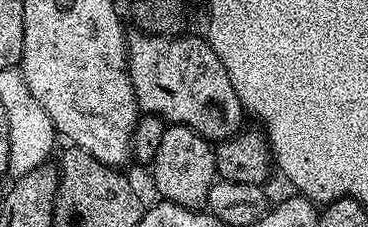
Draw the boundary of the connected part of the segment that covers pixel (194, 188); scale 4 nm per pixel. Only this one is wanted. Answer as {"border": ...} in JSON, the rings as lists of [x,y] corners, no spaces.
{"border":[[[176,124],[166,128],[159,144],[159,152],[155,152],[151,163],[153,182],[161,193],[158,195],[164,201],[174,202],[188,210],[202,209],[209,201],[213,183],[218,181],[214,149],[214,143],[210,139],[191,128]]]}

